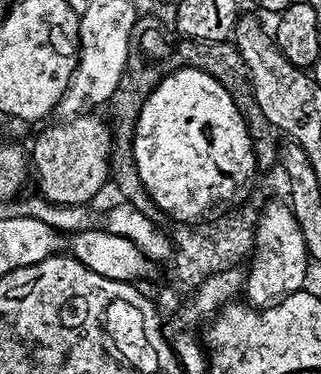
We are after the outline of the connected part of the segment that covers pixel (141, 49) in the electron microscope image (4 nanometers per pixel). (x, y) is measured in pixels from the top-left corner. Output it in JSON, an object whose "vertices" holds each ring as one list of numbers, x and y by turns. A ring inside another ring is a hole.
{"vertices":[[137,20,140,26,140,32,132,32,129,42,129,57,126,58,125,72,132,72,140,84,144,84,144,92,132,92,128,88,128,76,122,74,121,81,118,82,116,100,109,98,106,103,106,116,111,119,116,116,116,122,110,126,112,130,112,151,110,153,110,180,117,182,120,180,118,190,121,192,121,201,141,211,142,214,156,225,163,225,166,217,163,210,150,198,142,178,138,174,138,166,134,162,134,150,132,143,136,137,136,123,140,117,142,106,151,92,148,90,148,84,159,84,160,79,169,76,171,72,177,72,180,68,202,68,210,74,234,98,238,110,244,115,244,121,248,127,248,133,251,136,251,146,255,154,257,169,264,172,278,164,278,143,274,135,272,124,262,114,258,106,258,98,254,98,254,86,250,74,246,70,246,62,242,62,242,54,238,54,235,43,228,40,219,40,218,42,208,42,207,40,190,40,181,38,171,27,165,28,165,25,157,20,155,24,142,24],[155,29,155,31,152,30],[146,36,152,36,152,40,145,40],[148,45,151,45,148,48]]}

